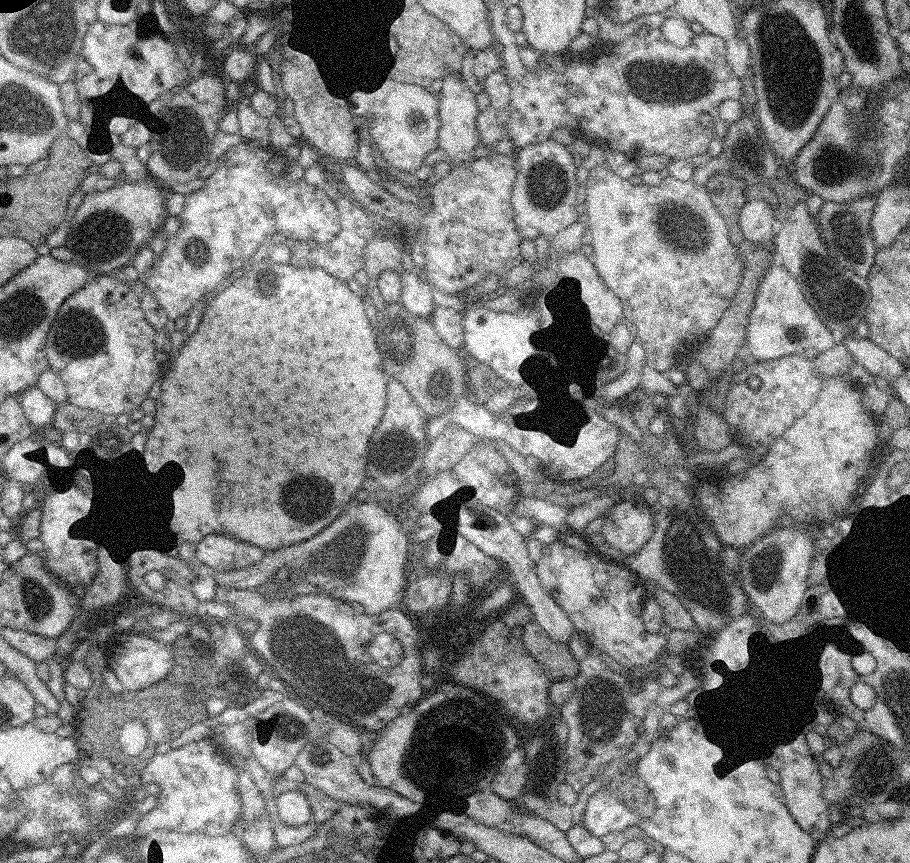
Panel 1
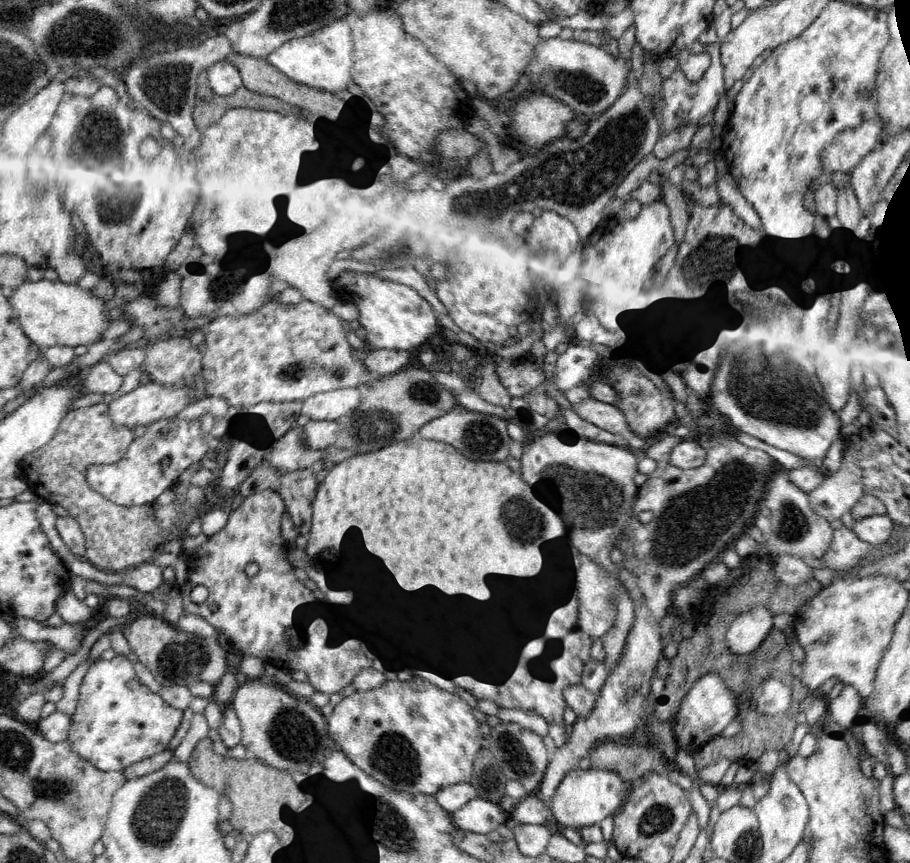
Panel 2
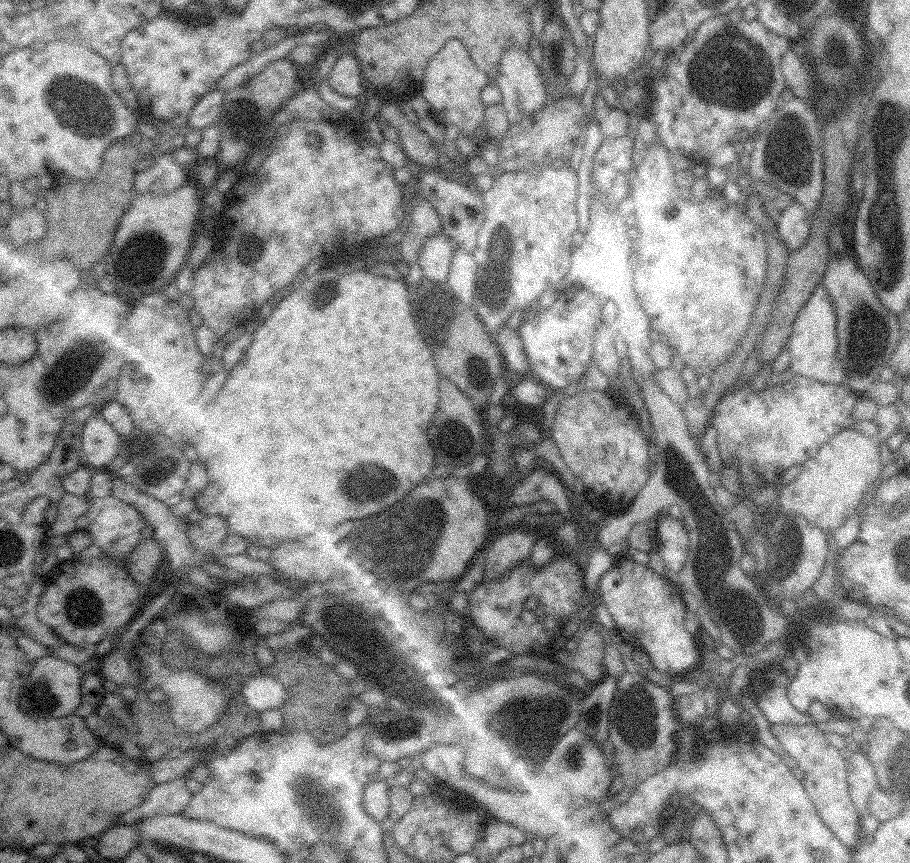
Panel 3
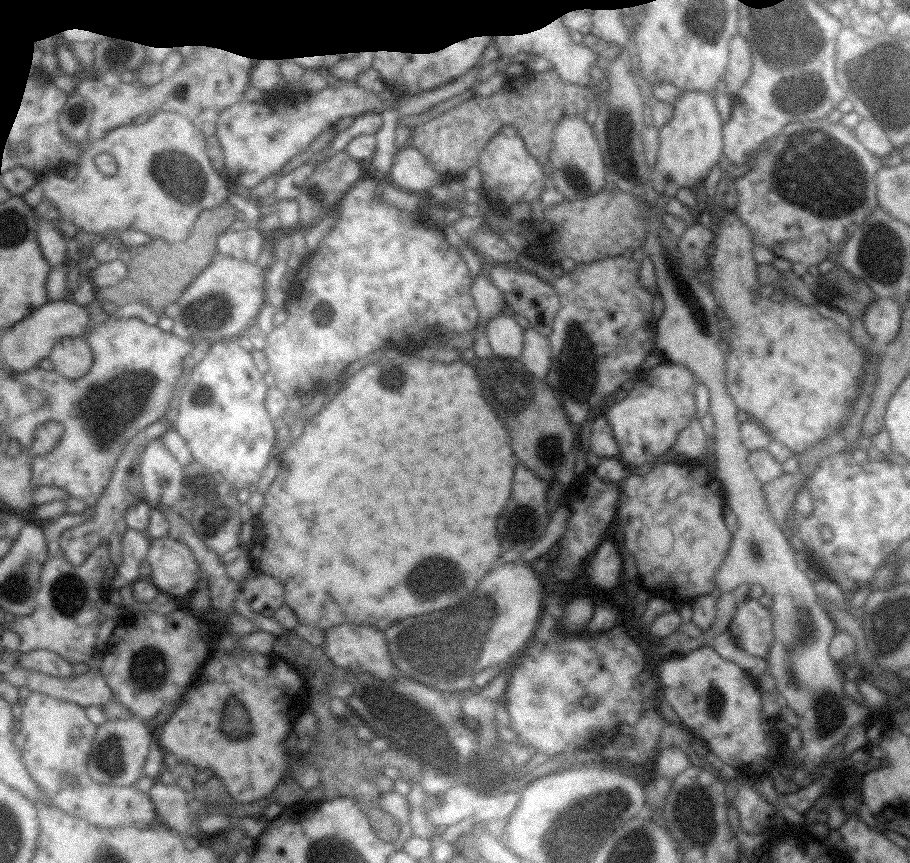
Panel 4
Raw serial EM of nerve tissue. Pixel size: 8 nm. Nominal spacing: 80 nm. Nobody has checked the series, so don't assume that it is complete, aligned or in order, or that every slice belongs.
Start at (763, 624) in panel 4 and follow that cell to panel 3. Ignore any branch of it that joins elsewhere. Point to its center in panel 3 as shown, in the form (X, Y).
(673, 544)

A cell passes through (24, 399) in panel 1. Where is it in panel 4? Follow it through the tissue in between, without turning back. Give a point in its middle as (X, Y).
(162, 472)

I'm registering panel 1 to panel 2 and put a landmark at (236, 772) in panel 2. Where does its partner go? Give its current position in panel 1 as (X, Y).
(64, 184)

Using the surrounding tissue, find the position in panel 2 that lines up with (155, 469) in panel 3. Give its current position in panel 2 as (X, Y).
(516, 760)

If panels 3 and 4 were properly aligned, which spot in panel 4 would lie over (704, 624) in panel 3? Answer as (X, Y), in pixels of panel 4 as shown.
(777, 714)

